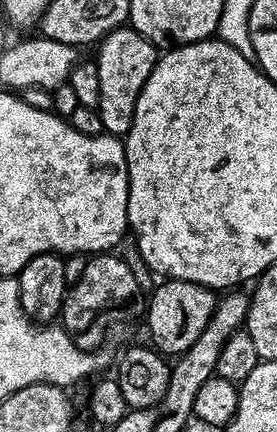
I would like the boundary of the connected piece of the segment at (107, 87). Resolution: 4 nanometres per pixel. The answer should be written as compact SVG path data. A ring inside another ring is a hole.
M129 25L119 26L109 32L100 40L97 49L97 55L95 54L95 62L99 69L97 112L103 121L104 134L123 137L131 129L131 121L135 117L135 101L147 77L151 77L151 69L157 64L159 51L150 39L144 39Z

